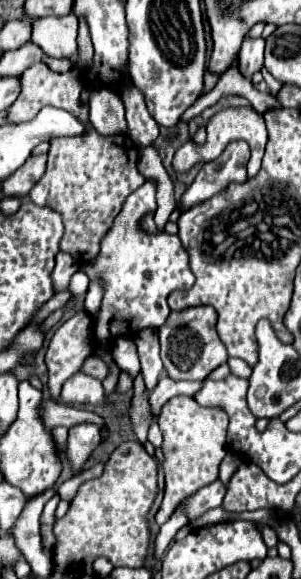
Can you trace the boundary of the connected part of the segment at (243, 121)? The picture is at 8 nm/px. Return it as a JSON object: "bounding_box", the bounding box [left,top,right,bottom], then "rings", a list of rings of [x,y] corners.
{"bounding_box":[173,106,267,178],"rings":[[[229,106],[219,110],[211,116],[207,122],[207,140],[203,144],[197,144],[193,140],[187,140],[173,156],[173,170],[183,174],[189,172],[195,164],[211,162],[221,156],[221,152],[227,148],[233,140],[245,140],[251,148],[251,160],[249,160],[249,178],[255,178],[255,174],[261,170],[261,158],[263,158],[265,145],[267,143],[267,128],[263,116],[253,106]]]}

